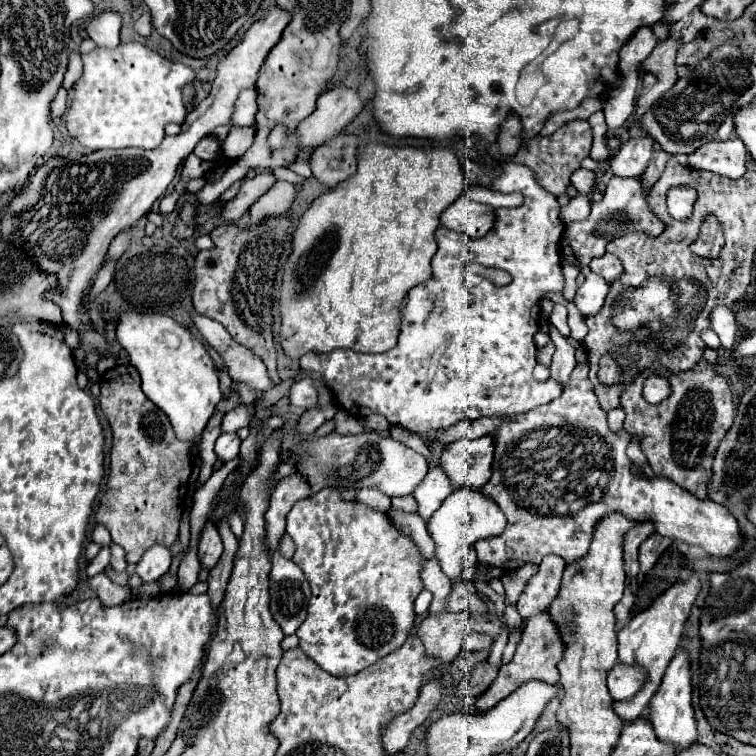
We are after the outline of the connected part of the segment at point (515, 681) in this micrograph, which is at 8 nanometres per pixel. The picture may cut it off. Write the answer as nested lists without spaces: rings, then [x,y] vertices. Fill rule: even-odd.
[[[544,610],[544,612],[540,612],[540,614],[532,616],[532,618],[528,618],[526,620],[526,628],[522,632],[522,638],[520,638],[520,642],[516,646],[514,658],[498,670],[496,680],[480,696],[478,710],[490,710],[492,706],[496,706],[496,702],[500,702],[508,694],[512,694],[512,690],[516,690],[516,686],[524,684],[524,680],[532,680],[534,678],[534,680],[544,680],[544,682],[558,684],[558,680],[560,680],[558,662],[564,658],[564,650],[566,650],[566,646],[564,646],[564,642],[560,638],[558,626],[552,620],[552,616],[548,614],[548,610]]]

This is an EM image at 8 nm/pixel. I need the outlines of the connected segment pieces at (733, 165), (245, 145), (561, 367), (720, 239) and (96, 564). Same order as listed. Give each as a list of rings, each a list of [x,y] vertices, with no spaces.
[[[740,138],[736,140],[712,140],[688,154],[688,164],[694,168],[712,170],[730,178],[740,178],[746,168],[746,146]]]
[[[232,126],[222,144],[222,150],[228,158],[240,158],[250,148],[252,140],[254,140],[252,126]]]
[[[550,326],[550,334],[552,334],[552,342],[556,346],[554,358],[552,358],[552,366],[550,366],[550,376],[564,388],[566,382],[570,380],[572,370],[576,368],[576,356],[574,356],[574,346],[566,342],[566,338],[554,328]]]
[[[708,216],[702,226],[700,226],[700,234],[698,238],[692,242],[690,246],[698,256],[706,256],[706,258],[716,258],[720,254],[720,250],[724,248],[724,234],[722,234],[722,224]]]
[[[106,546],[106,548],[102,548],[100,550],[100,554],[88,564],[88,568],[86,568],[86,574],[88,576],[94,576],[94,574],[100,574],[100,572],[104,572],[104,568],[110,564],[110,556],[112,556],[112,550]]]

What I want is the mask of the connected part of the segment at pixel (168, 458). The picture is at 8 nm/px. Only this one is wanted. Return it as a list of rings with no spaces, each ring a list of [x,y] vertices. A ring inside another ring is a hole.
[[[118,364],[104,372],[100,382],[100,408],[112,426],[114,440],[108,484],[96,522],[104,524],[112,534],[112,542],[126,550],[126,560],[138,564],[150,546],[172,546],[178,538],[188,478],[192,474],[192,442],[182,442],[174,436],[168,416],[140,390],[140,376],[134,366]]]

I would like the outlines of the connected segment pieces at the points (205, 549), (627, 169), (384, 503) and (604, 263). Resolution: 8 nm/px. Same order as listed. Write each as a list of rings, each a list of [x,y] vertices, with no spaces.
[[[206,522],[202,534],[200,534],[200,540],[198,540],[198,558],[200,558],[200,564],[210,570],[218,558],[222,554],[222,540],[220,540],[220,534],[214,526],[214,522]]]
[[[640,136],[626,140],[616,156],[610,160],[610,168],[614,176],[640,176],[644,174],[650,154],[652,154],[654,138],[652,136]]]
[[[374,488],[358,490],[356,501],[384,513],[387,512],[391,506],[391,498]]]
[[[604,254],[604,256],[600,256],[600,258],[594,258],[594,260],[590,262],[590,270],[592,270],[594,274],[600,274],[608,284],[612,284],[614,280],[618,280],[618,278],[624,274],[622,264],[620,264],[618,258],[612,256],[612,254]]]

